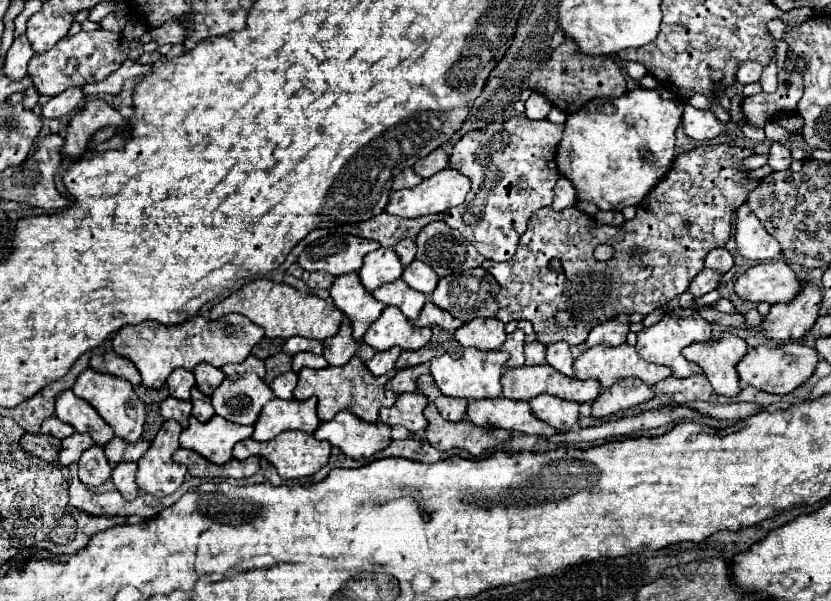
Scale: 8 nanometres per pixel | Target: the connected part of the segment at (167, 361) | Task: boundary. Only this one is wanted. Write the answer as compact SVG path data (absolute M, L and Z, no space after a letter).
M197 315L197 319L189 319L173 327L161 325L157 321L143 321L139 325L121 327L113 335L113 349L115 353L129 357L137 365L147 387L159 389L177 367L191 371L199 363L211 363L215 367L241 363L261 341L261 337L263 327L251 323L245 315L225 315L219 321L207 321Z

